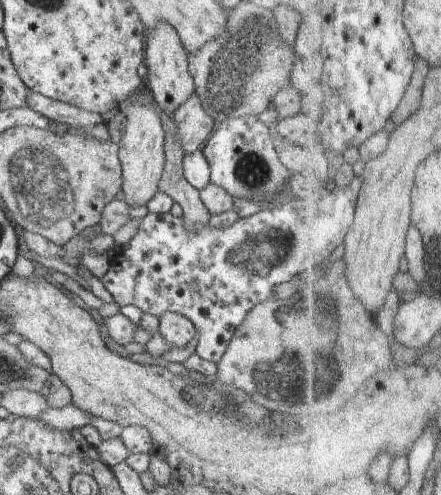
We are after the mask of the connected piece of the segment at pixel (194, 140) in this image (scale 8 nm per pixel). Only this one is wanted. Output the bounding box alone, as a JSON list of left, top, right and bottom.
[173,90,216,154]

